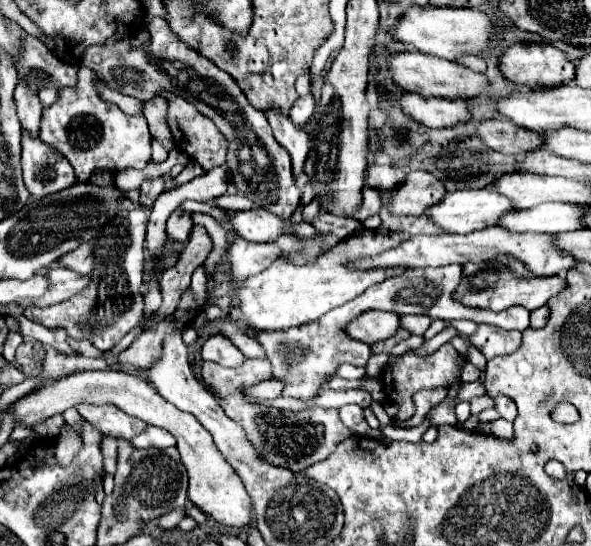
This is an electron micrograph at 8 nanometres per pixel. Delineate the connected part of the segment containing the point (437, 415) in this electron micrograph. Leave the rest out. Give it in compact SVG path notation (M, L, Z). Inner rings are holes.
M460 385L451 388L448 390L448 395L446 396L446 399L442 401L442 403L439 403L436 405L436 407L432 407L430 409L430 419L432 419L432 425L456 425L458 421L456 421L456 415L454 415L454 395L458 394L458 391L460 390Z

